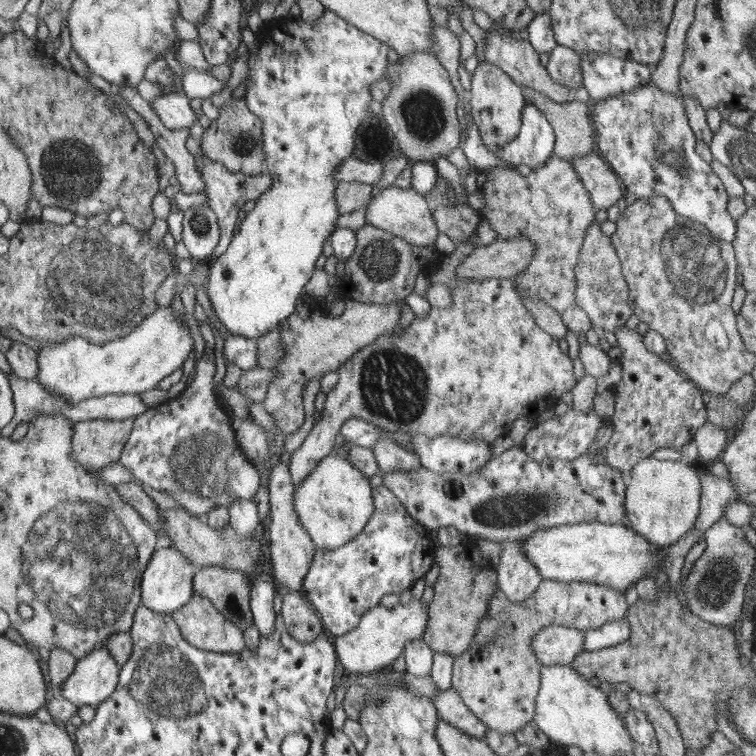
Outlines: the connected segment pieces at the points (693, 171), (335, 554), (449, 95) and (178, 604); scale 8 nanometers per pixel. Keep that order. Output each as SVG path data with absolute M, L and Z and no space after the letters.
M650 80L635 91L591 101L596 152L611 166L624 188L638 199L665 196L682 217L698 222L727 244L736 238L737 222L727 212L728 194L711 165L696 153L682 94L661 91Z
M376 484L375 512L353 541L340 548L317 548L301 592L322 619L323 626L340 636L356 629L369 609L380 604L388 592L398 594L424 576L434 558L430 552L430 534L388 487Z
M417 52L400 56L398 65L387 66L388 80L393 84L390 94L381 101L383 118L398 140L401 152L411 161L433 162L459 146L461 129L456 108L458 94L450 81L448 71L436 55L430 52Z
M174 546L157 550L142 577L142 604L150 610L161 611L164 614L172 614L180 610L182 606L188 604L192 596L192 576L194 576L194 568L181 551Z

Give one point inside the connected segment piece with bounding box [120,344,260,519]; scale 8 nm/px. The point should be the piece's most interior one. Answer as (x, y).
(186, 447)

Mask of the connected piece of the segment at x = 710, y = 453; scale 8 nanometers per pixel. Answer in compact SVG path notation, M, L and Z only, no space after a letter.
M708 420L698 428L693 440L704 464L710 464L720 458L729 442L726 431Z

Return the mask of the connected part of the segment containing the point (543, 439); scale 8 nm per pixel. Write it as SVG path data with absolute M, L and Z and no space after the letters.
M570 408L564 415L538 423L538 426L531 428L530 432L525 435L522 447L535 461L542 459L574 460L577 456L588 452L589 447L594 443L598 430L605 423L607 421L603 420L594 409L582 412Z

